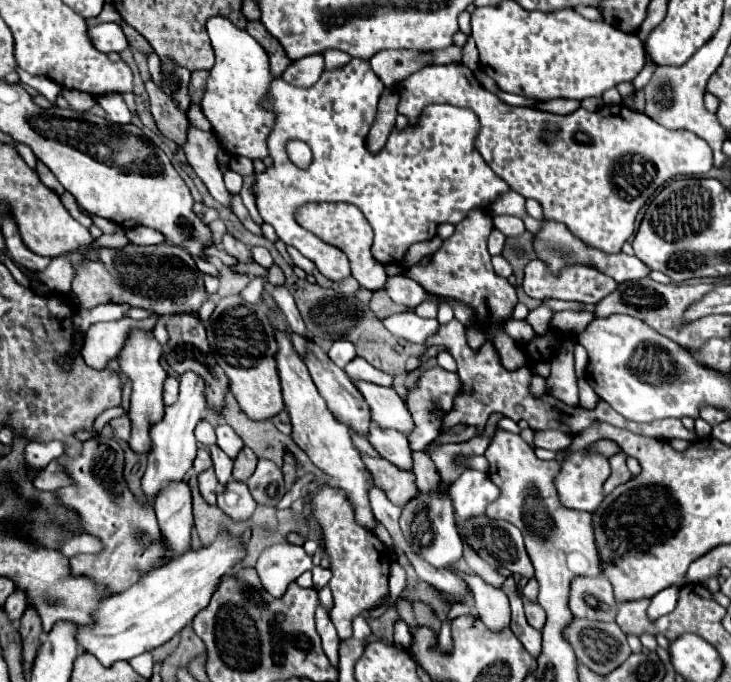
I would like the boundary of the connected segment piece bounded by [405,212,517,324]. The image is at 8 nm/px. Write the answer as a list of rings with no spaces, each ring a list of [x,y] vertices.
[[[471,212],[467,220],[455,226],[453,236],[443,240],[441,248],[433,254],[433,260],[429,264],[411,266],[409,270],[405,270],[405,276],[413,278],[433,294],[459,298],[461,302],[473,306],[479,320],[485,324],[503,324],[517,304],[517,294],[509,280],[497,276],[491,266],[491,256],[487,252],[487,240],[491,230],[493,220],[489,212]]]

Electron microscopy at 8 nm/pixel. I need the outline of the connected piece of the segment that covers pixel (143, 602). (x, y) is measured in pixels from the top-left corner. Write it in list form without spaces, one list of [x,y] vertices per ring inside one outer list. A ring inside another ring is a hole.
[[[219,534],[211,546],[187,552],[179,560],[153,570],[129,590],[107,598],[97,608],[93,626],[79,626],[77,640],[81,650],[95,654],[99,662],[111,666],[117,660],[131,660],[137,654],[165,644],[209,604],[209,596],[221,576],[225,576],[243,556],[245,546],[239,540]]]

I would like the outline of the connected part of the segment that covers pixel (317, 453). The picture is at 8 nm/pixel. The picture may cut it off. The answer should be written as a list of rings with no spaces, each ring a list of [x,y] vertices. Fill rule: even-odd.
[[[275,330],[275,340],[277,340],[275,362],[277,362],[277,372],[281,378],[285,408],[289,412],[291,424],[293,424],[293,434],[291,434],[293,440],[301,446],[301,450],[307,452],[307,456],[311,458],[311,462],[315,466],[319,466],[325,474],[329,474],[331,478],[337,480],[335,482],[337,488],[345,490],[347,498],[355,504],[355,514],[357,514],[355,518],[359,520],[359,524],[365,524],[365,528],[373,530],[375,518],[369,508],[369,494],[367,494],[369,476],[367,476],[365,466],[361,462],[359,450],[355,450],[349,428],[345,424],[339,424],[335,420],[335,416],[331,416],[331,412],[327,412],[327,404],[323,404],[323,398],[319,396],[319,392],[309,376],[309,370],[303,364],[303,358],[293,348],[291,332]]]

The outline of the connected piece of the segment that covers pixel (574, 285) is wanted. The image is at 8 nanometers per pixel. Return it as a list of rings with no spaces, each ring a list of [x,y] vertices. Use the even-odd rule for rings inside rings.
[[[535,258],[525,266],[525,278],[521,287],[527,296],[533,296],[533,298],[547,296],[547,298],[559,298],[559,300],[579,300],[585,304],[597,304],[617,288],[617,282],[611,276],[597,270],[593,264],[571,264],[571,266],[563,266],[559,274],[551,274],[551,270],[547,268],[547,262]]]

